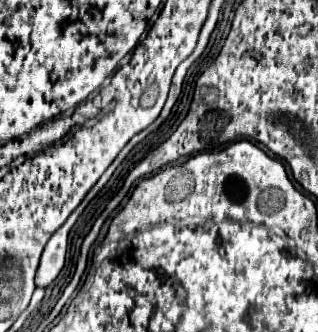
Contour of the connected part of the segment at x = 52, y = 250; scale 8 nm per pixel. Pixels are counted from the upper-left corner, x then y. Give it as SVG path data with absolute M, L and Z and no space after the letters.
M70 217L68 223L64 223L64 227L60 227L60 231L52 235L52 239L48 241L48 247L44 247L40 267L36 273L38 287L48 287L48 283L52 283L52 279L56 279L56 275L62 271L64 259L66 259L66 249L68 249L68 233L74 223L76 223L76 217Z

